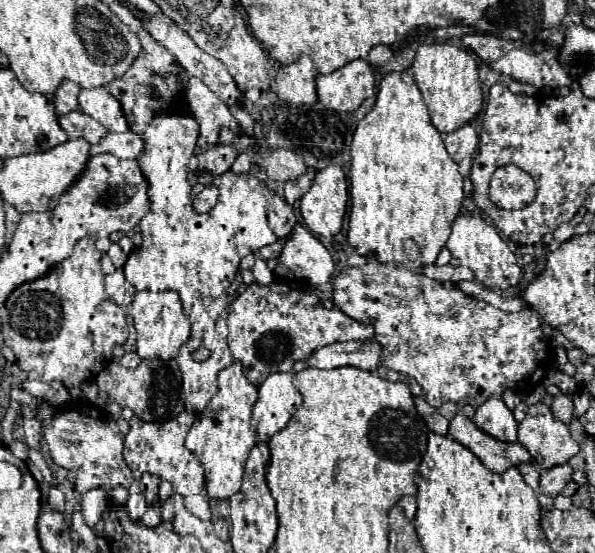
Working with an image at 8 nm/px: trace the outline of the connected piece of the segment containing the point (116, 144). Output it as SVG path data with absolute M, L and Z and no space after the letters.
M126 131L126 133L108 133L106 139L90 149L92 153L112 153L118 159L140 159L144 153L144 139L140 133Z

